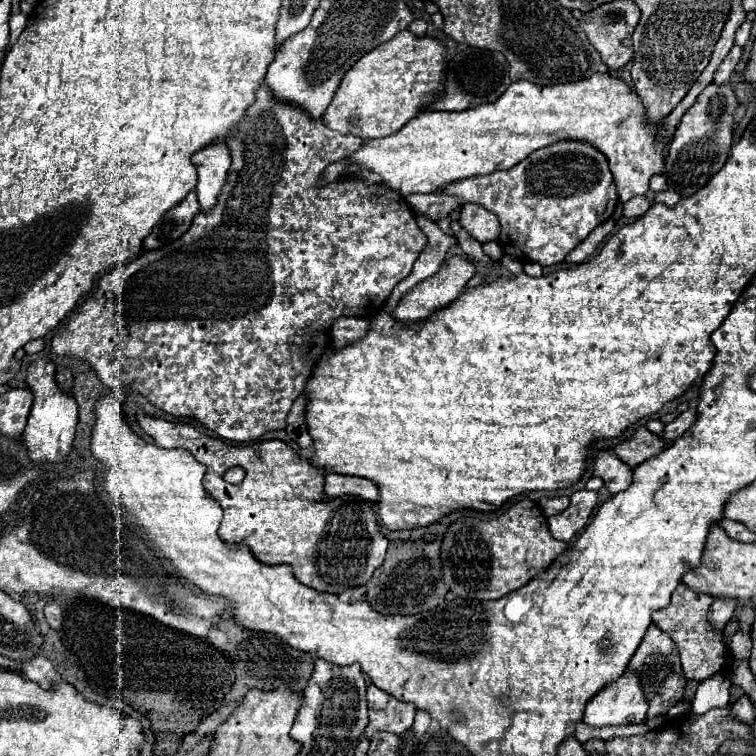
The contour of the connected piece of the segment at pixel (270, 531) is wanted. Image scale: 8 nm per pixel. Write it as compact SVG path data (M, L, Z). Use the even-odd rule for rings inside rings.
M143 410L135 416L157 446L183 446L207 466L203 484L207 494L223 506L223 522L219 526L223 542L247 546L267 566L289 564L301 584L329 594L341 594L365 584L375 568L383 564L389 542L379 532L373 504L355 496L329 498L323 492L323 470L299 456L289 444L281 440L233 444L207 436L185 422L155 418ZM233 466L245 470L243 482L235 486L223 478Z

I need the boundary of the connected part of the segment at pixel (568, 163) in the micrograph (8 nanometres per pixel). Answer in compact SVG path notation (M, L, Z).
M557 142L533 152L527 160L519 162L509 172L493 172L487 176L467 178L459 184L449 184L443 192L459 196L463 202L481 204L483 208L495 212L501 222L499 244L503 252L519 260L539 262L541 266L563 262L565 256L589 236L589 232L613 216L617 204L617 190L609 172L607 158L583 142Z

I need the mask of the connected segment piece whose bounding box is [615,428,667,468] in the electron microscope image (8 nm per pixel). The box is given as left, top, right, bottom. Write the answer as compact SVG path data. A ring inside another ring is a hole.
M639 428L631 440L625 440L623 444L615 446L615 452L625 464L635 468L665 448L667 444L663 444L663 440L659 440L657 434L649 432L647 428Z

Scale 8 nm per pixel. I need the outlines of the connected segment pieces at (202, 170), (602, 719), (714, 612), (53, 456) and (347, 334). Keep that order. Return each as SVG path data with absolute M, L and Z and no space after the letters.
M219 140L195 152L191 160L199 174L199 182L197 182L199 204L201 204L201 210L207 212L217 204L217 196L227 180L227 170L231 166L229 148L223 140Z
M625 670L617 680L599 690L585 706L583 722L589 726L621 726L643 722L647 698L635 672Z
M713 600L713 606L709 610L709 622L715 626L715 628L723 628L729 618L733 616L737 604L735 600Z
M35 360L27 368L25 384L33 392L33 408L29 412L23 440L29 446L29 456L33 462L63 462L71 450L77 426L77 402L67 392L59 392L55 384L55 364L51 360Z
M341 316L333 322L331 326L331 336L333 336L333 344L337 348L343 348L345 344L363 338L367 332L369 322L365 318L351 318L351 316Z

